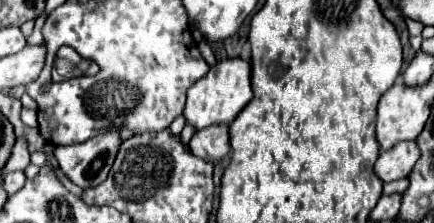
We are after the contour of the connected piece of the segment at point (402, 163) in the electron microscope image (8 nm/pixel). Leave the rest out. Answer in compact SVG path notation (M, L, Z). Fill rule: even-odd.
M406 141L394 145L390 151L382 151L374 165L374 171L382 179L382 183L390 183L408 177L416 161L418 161L418 147L414 141Z

